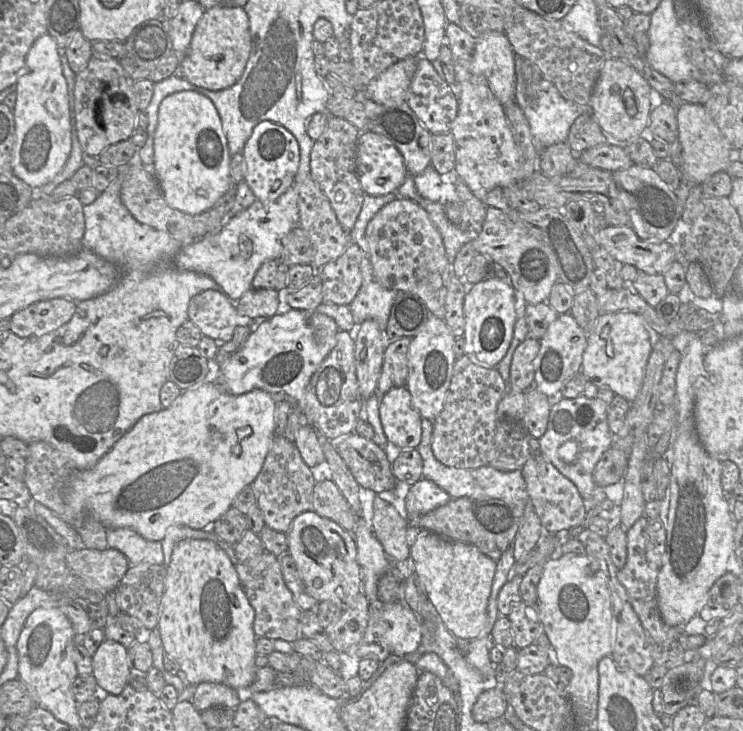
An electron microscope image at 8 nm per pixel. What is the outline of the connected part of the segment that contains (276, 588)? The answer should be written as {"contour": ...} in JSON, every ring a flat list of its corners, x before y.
{"contour":[[264,551,258,557,239,562,235,565,235,569,249,603,255,610,253,628,257,638,282,639,289,643,301,638,302,610,296,604,291,591,284,582,278,558,272,553]]}

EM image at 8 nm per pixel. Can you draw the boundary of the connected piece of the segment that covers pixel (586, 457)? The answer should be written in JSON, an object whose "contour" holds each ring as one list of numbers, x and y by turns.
{"contour":[[579,395,573,399,562,398,550,407,547,429,539,438,539,452,577,488,583,501,606,499,602,487,593,480,593,470,603,453,609,449,615,436,609,430,607,408,598,398]]}

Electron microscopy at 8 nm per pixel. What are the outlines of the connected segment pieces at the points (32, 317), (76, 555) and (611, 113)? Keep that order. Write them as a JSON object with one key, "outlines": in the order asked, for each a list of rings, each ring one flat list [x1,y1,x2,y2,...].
{"outlines":[[[56,297,34,302,10,317,10,332,27,338,42,337,69,323,77,311,77,302]],[[86,547,69,550,66,564,72,574,104,594,114,592,130,566,127,558,118,550,95,550]],[[606,59,593,89,589,111,608,137,608,143,621,146,647,134,652,88,644,76,628,64]]]}

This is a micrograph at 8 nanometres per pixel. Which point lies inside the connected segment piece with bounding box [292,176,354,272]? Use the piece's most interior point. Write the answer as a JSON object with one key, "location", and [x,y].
{"location":[329,240]}

